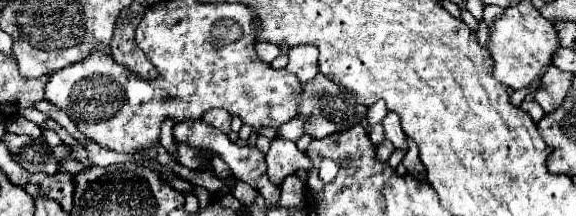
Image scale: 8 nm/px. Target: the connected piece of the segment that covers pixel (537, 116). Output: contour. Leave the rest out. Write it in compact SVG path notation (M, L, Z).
M523 101L520 107L528 112L535 123L538 123L545 115L544 111L536 101Z

